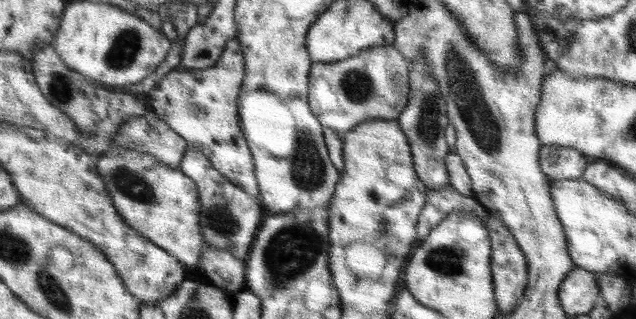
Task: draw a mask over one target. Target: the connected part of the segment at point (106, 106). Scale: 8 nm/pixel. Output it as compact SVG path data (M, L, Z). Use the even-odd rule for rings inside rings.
M182 41L172 42L166 58L156 66L153 73L137 84L120 85L116 88L104 88L94 78L76 73L70 66L66 66L51 45L34 51L32 64L33 74L36 75L37 84L46 100L74 120L80 130L80 148L86 153L94 154L106 151L110 147L112 136L116 134L116 128L120 124L124 124L130 117L143 116L152 109L150 91L167 73L178 67L180 57Z

